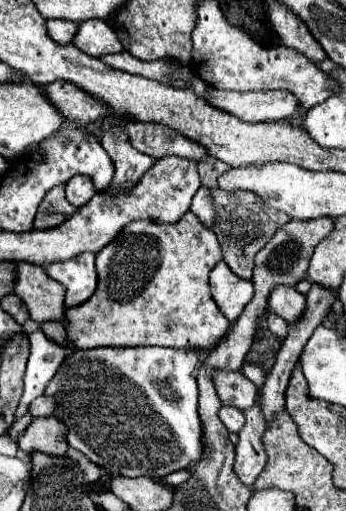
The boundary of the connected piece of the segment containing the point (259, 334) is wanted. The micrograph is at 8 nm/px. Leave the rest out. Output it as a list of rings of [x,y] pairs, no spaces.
[[[258,329],[254,335],[254,341],[252,341],[252,347],[250,347],[244,361],[260,365],[268,373],[270,367],[274,365],[274,359],[276,359],[280,345],[282,345],[282,341],[278,341],[268,329]]]

